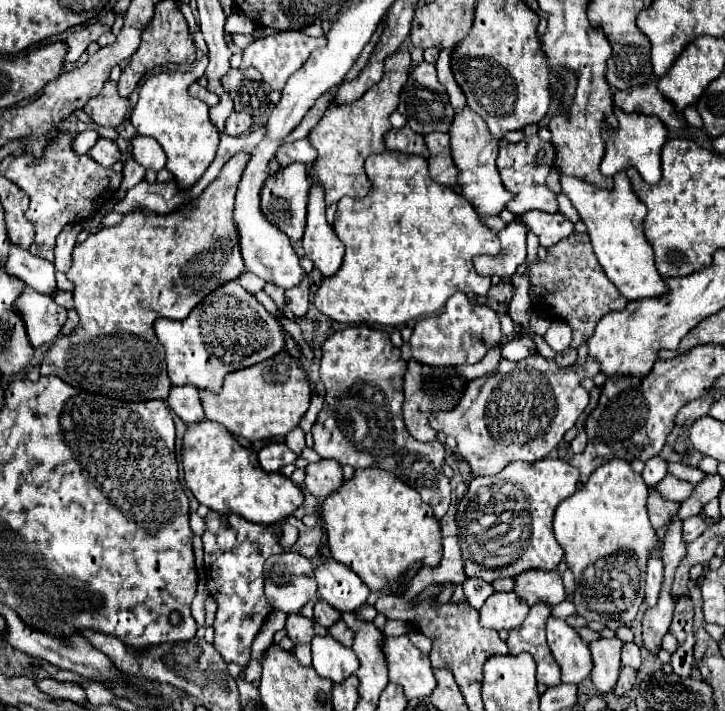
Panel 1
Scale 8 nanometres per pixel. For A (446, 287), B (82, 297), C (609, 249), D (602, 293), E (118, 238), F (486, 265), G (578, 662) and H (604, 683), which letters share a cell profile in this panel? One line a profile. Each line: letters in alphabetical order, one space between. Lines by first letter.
A
B E
C
D
F
G
H

